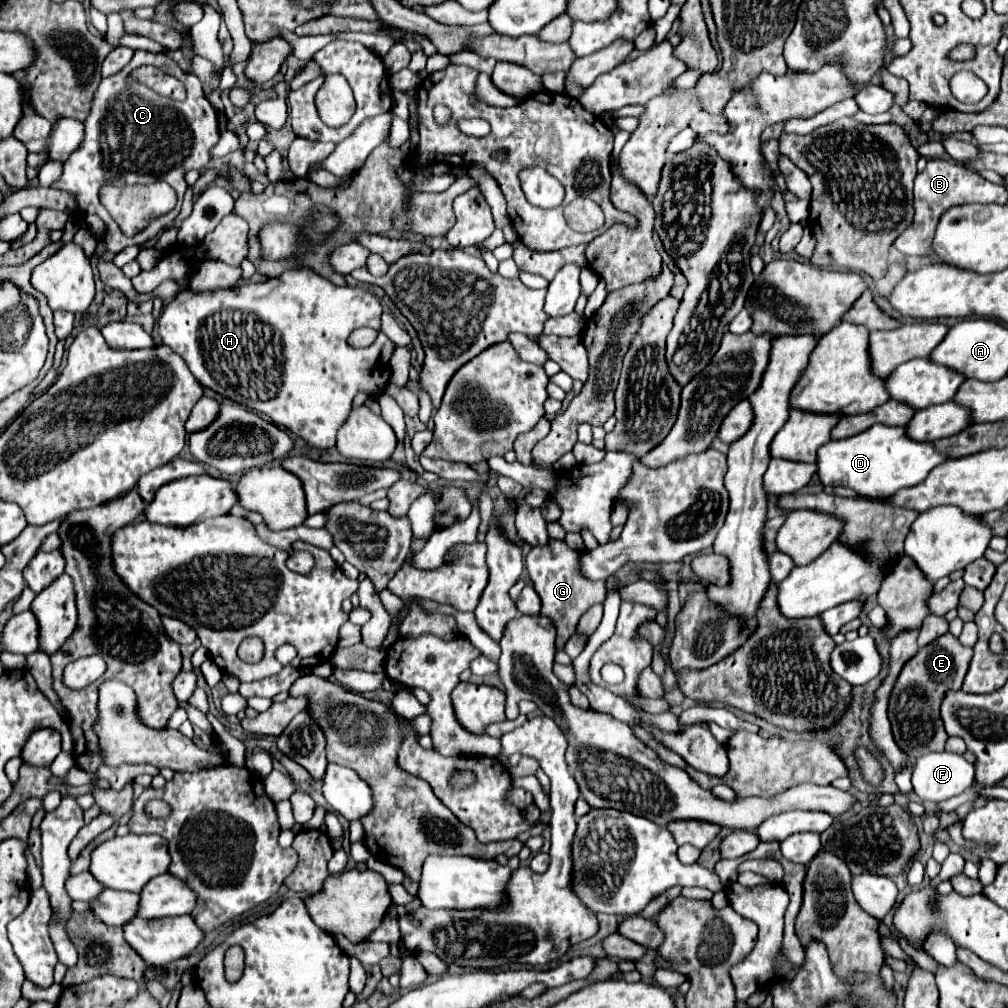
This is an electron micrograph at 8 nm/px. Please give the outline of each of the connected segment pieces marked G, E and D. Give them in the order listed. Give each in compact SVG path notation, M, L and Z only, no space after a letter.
M549 539L547 545L535 547L525 557L525 567L529 571L529 579L535 585L535 591L541 597L541 613L549 615L557 627L557 649L563 649L565 641L575 633L575 627L581 615L593 607L595 603L603 603L605 587L603 581L591 581L581 573L581 557L583 551L569 549L565 541Z
M945 633L939 639L925 645L923 649L919 649L917 655L913 655L903 665L889 699L889 721L893 725L893 737L897 739L897 745L903 753L917 759L929 751L945 749L945 741L949 739L949 735L943 727L939 707L947 691L961 689L971 657L971 647L961 645L957 637Z
M877 423L859 435L825 443L825 447L819 451L817 473L823 485L849 487L855 493L869 497L889 497L903 487L921 483L931 473L931 469L935 469L945 459L947 457L939 453L933 443L911 439L905 427L889 427Z

